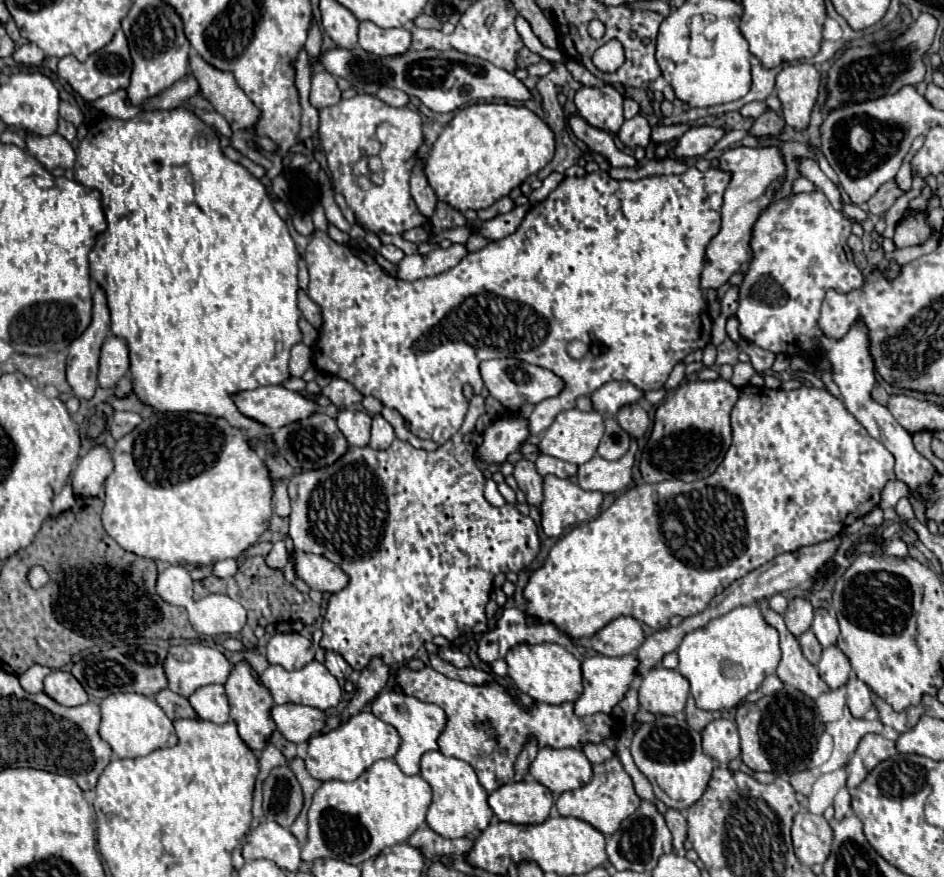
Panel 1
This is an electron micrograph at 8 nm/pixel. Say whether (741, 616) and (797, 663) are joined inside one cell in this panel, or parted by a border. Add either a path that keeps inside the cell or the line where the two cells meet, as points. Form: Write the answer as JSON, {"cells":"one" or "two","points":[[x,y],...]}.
{"cells":"two","points":[[759,604],[764,619],[768,622],[768,625],[771,625],[778,631],[779,635],[781,659],[776,667],[775,674]]}

